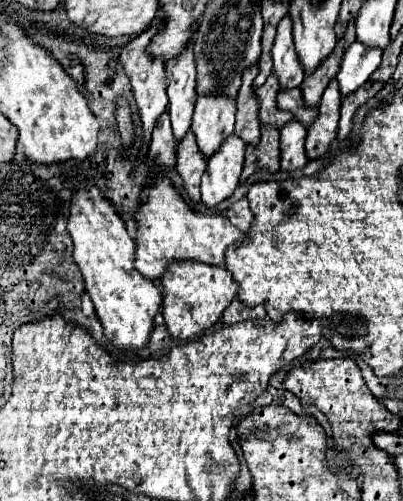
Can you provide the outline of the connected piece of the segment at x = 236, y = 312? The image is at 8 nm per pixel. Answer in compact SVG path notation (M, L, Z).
M239 299L231 301L233 305L229 305L225 311L223 311L223 321L225 323L239 323L239 321L245 321L245 319L251 319L251 317L259 317L257 313L261 313L263 307L259 309L247 309Z

